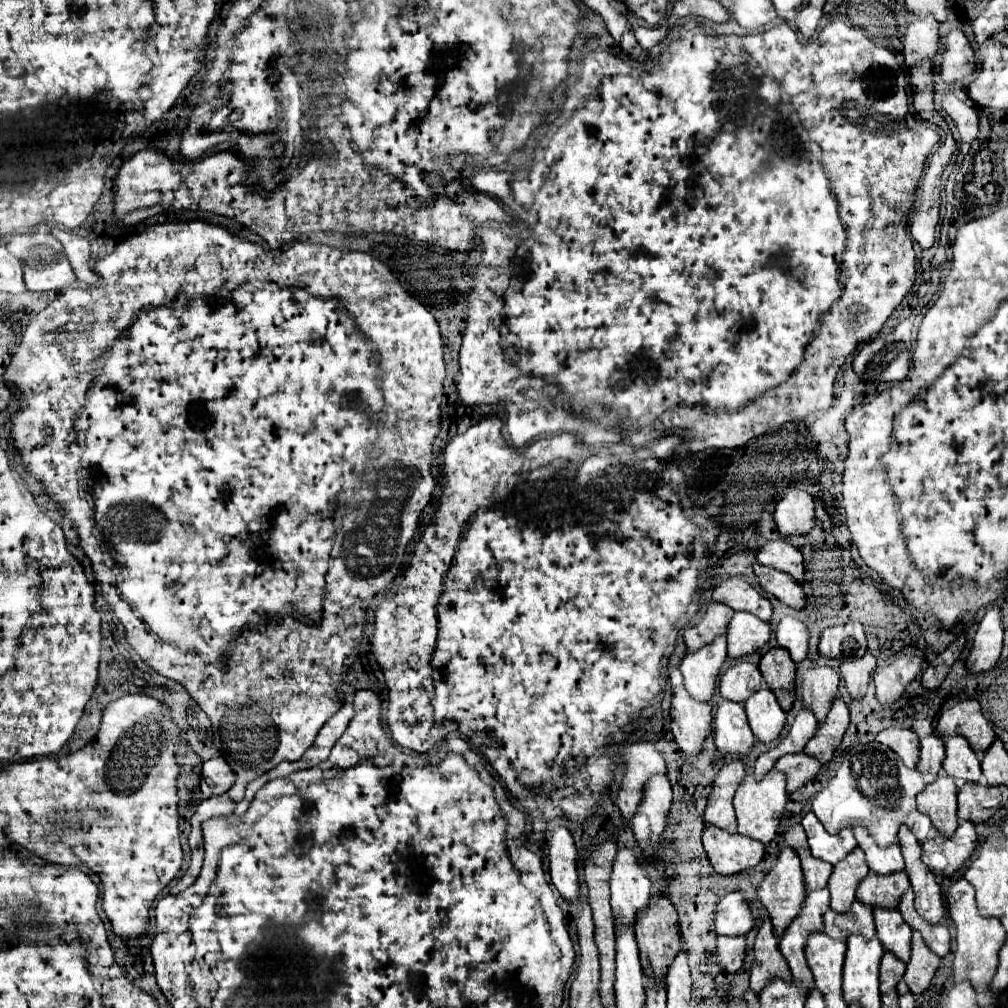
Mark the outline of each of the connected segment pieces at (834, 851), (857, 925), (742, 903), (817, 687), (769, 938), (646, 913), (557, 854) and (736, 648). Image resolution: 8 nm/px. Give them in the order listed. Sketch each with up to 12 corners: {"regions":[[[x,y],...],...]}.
{"regions":[[[812,811],[804,815],[812,855],[832,865],[856,847],[848,827],[830,835]],[[856,899],[846,913],[828,909],[824,931],[834,939],[874,937],[872,907]],[[744,893],[716,905],[716,933],[746,935],[754,927]],[[826,665],[802,677],[802,699],[818,723],[838,693],[838,673]],[[770,917],[754,943],[750,989],[760,989],[772,979],[790,979],[790,969],[778,951]],[[664,895],[638,911],[634,933],[648,977],[680,951],[678,915]],[[554,827],[550,877],[566,901],[578,899],[576,847],[566,827]],[[736,611],[728,623],[728,657],[742,657],[770,639],[770,625]]]}

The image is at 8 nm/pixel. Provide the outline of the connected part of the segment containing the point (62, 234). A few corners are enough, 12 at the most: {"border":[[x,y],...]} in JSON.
{"border":[[52,229],[68,261],[86,285],[96,285],[90,269],[88,239],[66,229]]}

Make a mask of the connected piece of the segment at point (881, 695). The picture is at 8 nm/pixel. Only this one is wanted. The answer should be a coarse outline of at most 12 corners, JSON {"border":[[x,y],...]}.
{"border":[[900,655],[874,669],[880,703],[896,701],[922,659]]}

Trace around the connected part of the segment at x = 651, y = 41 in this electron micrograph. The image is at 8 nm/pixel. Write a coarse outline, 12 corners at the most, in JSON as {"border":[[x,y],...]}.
{"border":[[634,27],[642,49],[654,47],[664,37],[662,27]]}

